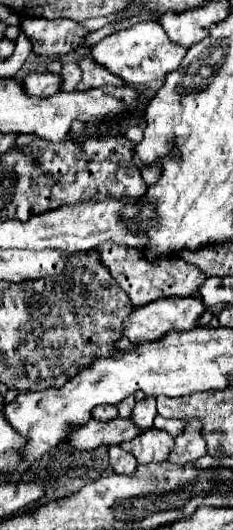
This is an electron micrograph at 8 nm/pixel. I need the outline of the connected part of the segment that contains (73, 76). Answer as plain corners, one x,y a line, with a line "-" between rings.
70,61
70,63
64,63
60,75
62,75
62,91
74,91
76,83
82,79
82,69
78,61

